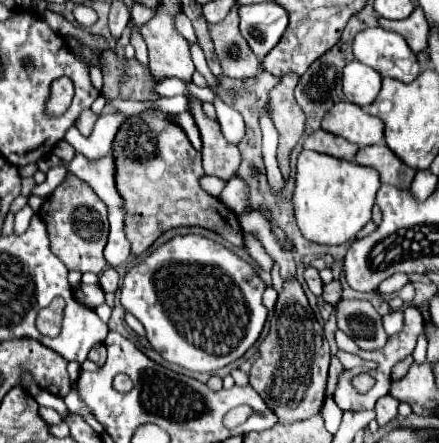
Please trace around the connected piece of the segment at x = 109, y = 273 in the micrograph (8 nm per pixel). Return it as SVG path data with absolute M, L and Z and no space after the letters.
M105 268L101 272L101 278L99 278L99 284L103 288L103 292L115 292L119 288L119 274L115 268Z

